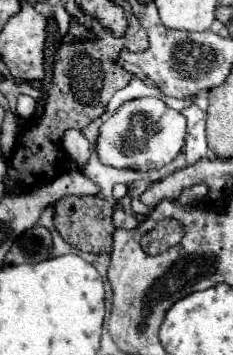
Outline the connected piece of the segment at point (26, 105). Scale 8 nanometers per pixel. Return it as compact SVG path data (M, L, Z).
M20 94L20 96L18 96L18 108L16 108L16 112L18 112L18 116L22 116L22 118L30 118L30 116L34 114L34 98Z

